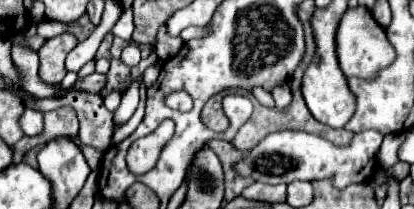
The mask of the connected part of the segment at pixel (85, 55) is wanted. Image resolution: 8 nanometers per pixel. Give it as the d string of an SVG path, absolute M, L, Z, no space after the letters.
M98 24L96 30L84 42L80 42L74 50L70 50L70 54L66 56L66 70L68 72L78 72L86 62L90 62L92 54L96 54L104 36L106 34L100 34L100 24Z

